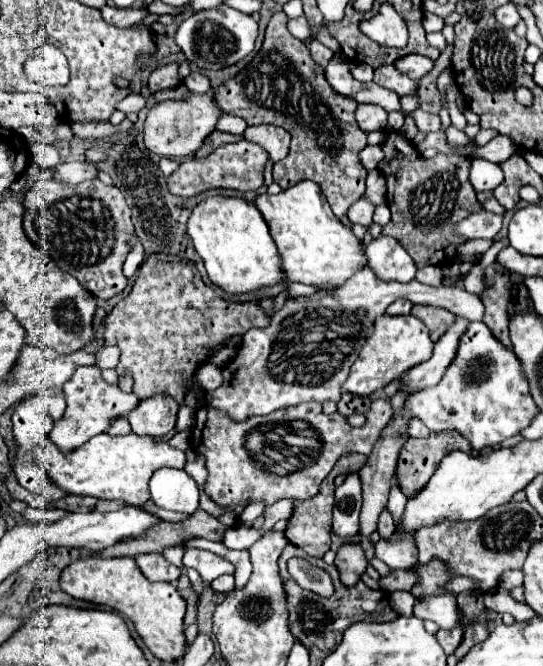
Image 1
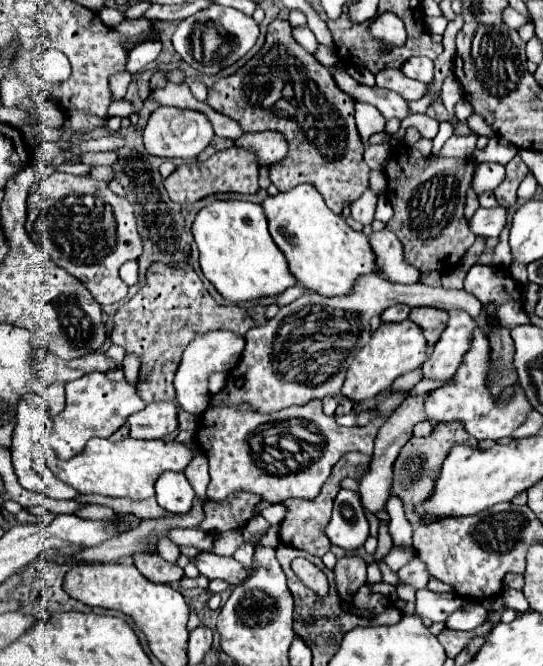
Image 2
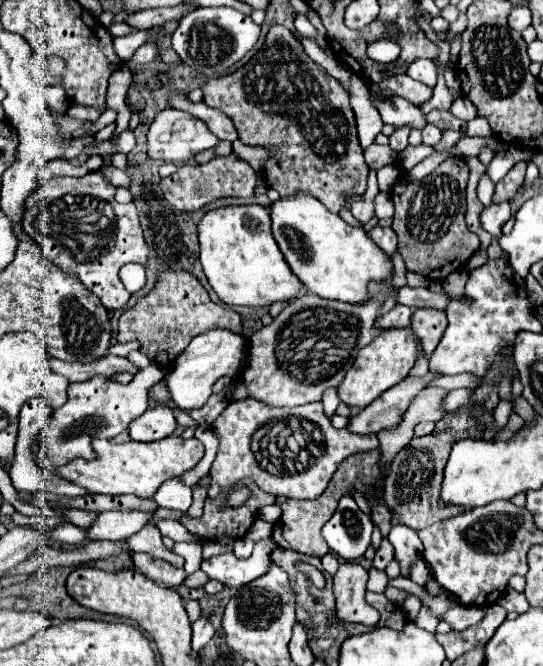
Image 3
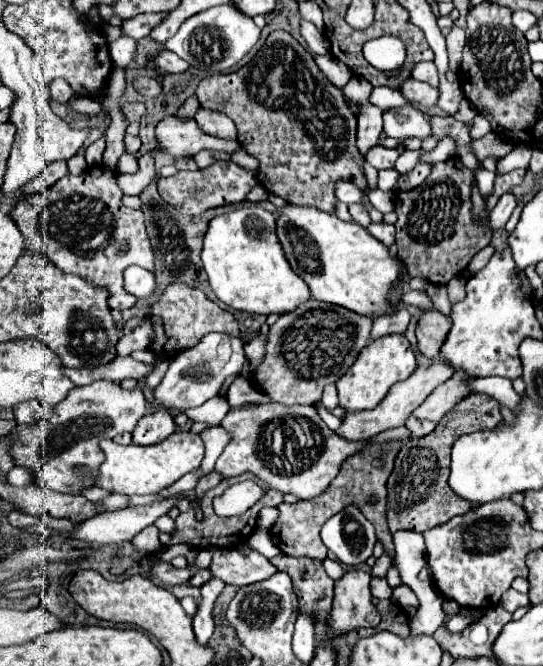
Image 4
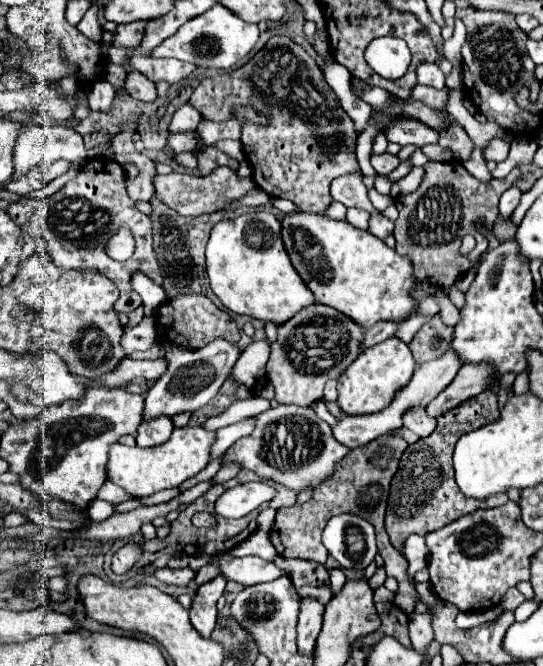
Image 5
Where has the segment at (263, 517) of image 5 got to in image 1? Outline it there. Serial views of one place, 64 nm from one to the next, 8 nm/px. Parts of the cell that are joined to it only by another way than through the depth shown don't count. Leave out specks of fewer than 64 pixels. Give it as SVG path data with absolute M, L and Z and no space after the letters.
M280 500L272 506L268 506L264 510L264 518L266 518L266 524L264 524L264 530L272 528L278 520L288 520L292 516L292 500Z

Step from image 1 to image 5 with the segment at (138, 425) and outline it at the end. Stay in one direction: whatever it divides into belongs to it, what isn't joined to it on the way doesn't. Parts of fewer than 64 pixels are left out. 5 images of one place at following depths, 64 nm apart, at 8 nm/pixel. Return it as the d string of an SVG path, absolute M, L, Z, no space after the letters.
M160 416L152 422L142 422L140 428L138 428L138 434L136 434L136 442L140 448L150 448L150 446L158 446L158 444L164 444L170 434L174 430L174 424L170 418L166 416Z

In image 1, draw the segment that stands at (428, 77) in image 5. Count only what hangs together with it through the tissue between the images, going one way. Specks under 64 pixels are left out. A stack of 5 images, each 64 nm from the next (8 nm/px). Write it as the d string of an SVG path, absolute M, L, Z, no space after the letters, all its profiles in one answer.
M412 54L412 56L404 56L404 58L396 60L396 64L394 64L394 66L396 66L402 74L410 76L412 80L420 80L420 78L424 78L424 76L432 70L434 62L432 62L432 60L428 60L426 56Z

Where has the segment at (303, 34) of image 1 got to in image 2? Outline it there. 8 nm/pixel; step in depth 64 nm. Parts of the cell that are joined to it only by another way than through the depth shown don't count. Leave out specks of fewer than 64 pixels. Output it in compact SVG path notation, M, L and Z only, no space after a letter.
M308 26L294 28L292 32L294 32L294 38L302 44L302 48L306 48L306 52L316 54L316 50L318 50L318 40L314 38L314 34L312 34L312 30L310 30Z

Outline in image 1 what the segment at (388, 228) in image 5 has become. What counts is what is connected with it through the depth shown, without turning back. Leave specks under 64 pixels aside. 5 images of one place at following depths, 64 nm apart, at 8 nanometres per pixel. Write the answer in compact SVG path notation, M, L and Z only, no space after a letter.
M380 234L366 246L368 266L380 276L380 280L394 280L394 282L410 282L416 276L416 264L396 242L394 236Z

